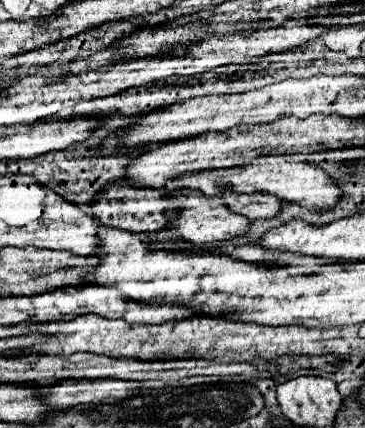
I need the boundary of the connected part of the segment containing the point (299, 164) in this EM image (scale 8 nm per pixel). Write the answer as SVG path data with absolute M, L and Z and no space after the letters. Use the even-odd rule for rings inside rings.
M263 154L257 160L253 160L247 166L233 166L233 168L221 168L221 170L203 170L195 174L185 174L177 180L169 180L165 184L167 190L179 190L179 188L197 188L207 196L219 196L223 186L231 186L235 192L265 192L273 194L287 202L297 202L301 206L307 206L315 212L323 212L331 208L339 198L341 190L335 186L335 182L315 164L305 162L307 156L303 154Z

